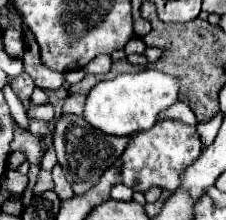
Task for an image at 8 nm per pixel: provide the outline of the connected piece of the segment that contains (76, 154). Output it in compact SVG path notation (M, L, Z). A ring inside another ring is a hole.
M62 116L54 128L52 142L58 154L58 164L62 166L68 182L72 184L74 194L78 196L88 192L100 180L100 176L110 166L114 166L114 162L122 156L126 144L130 142L130 138L110 136L110 134L102 134L100 130L92 130L82 116Z

